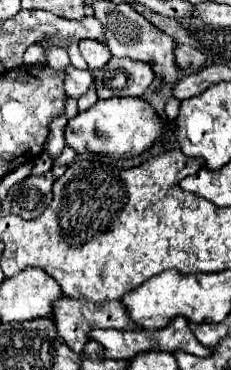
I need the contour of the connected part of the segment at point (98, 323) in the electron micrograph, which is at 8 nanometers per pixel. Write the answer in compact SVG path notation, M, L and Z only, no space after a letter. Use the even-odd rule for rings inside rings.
M66 295L54 303L52 319L56 321L58 335L76 353L80 353L82 347L86 345L88 331L92 329L118 329L118 331L136 329L136 325L128 319L128 313L122 303L88 303L88 299L68 299Z

